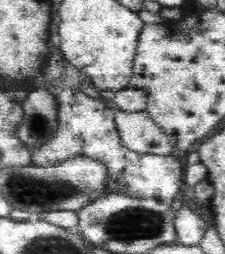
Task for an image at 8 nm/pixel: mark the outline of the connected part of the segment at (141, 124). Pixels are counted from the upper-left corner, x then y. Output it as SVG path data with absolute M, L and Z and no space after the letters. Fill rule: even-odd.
M114 108L114 122L120 141L140 155L171 155L174 143L155 125L145 111L126 112Z

